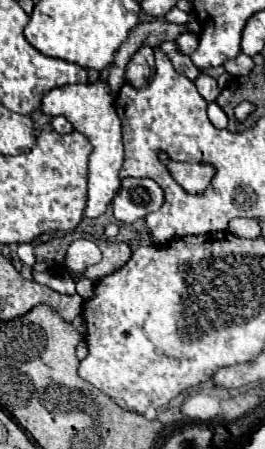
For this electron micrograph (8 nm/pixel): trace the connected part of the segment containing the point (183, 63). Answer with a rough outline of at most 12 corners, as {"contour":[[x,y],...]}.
{"contour":[[176,43],[160,45],[168,53],[174,69],[192,79],[200,75],[188,55],[178,51]]}

